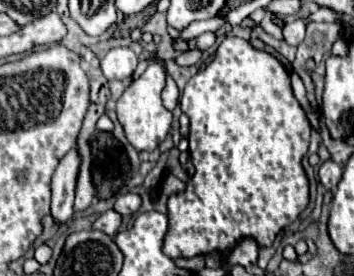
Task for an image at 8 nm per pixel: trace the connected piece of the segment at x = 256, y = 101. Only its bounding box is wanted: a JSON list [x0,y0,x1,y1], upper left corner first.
[163,37,311,259]

